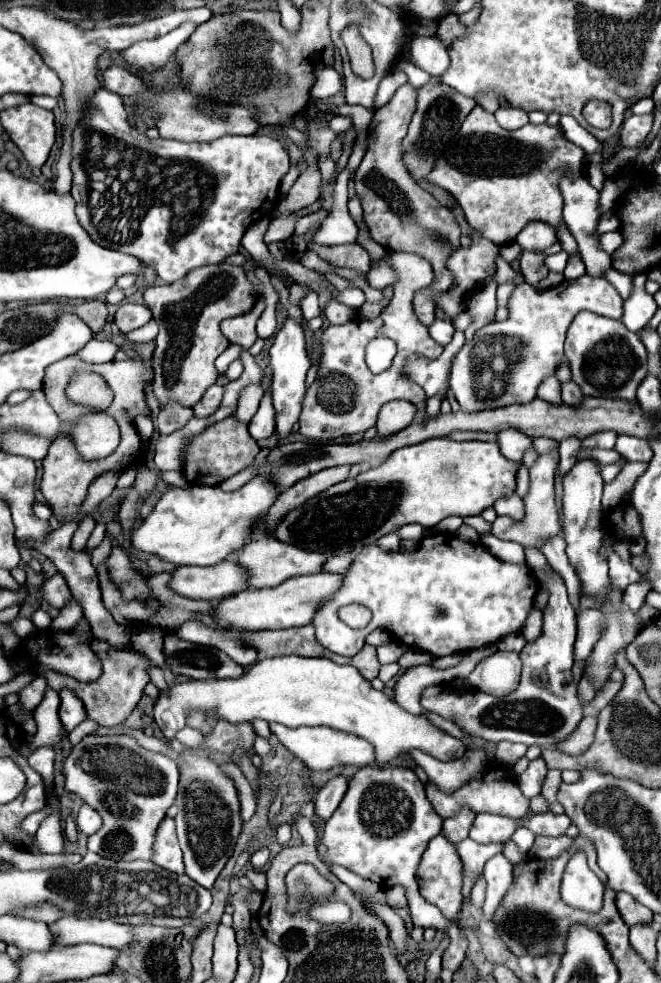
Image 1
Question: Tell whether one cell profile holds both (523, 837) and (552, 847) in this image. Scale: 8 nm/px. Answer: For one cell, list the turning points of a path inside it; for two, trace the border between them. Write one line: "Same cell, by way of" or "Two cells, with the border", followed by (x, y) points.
Two cells, with the border (527, 854), (529, 850), (532, 848), (532, 845), (534, 844), (536, 835)

